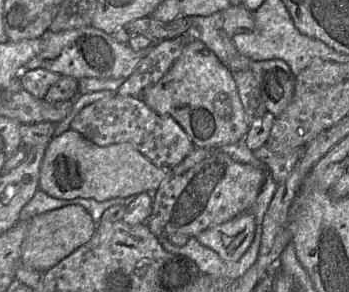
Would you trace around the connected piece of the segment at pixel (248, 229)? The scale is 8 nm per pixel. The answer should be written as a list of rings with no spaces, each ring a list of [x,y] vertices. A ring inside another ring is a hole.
[[[247,211],[228,222],[205,229],[196,239],[216,252],[224,262],[236,262],[252,244],[255,229],[254,215]]]

